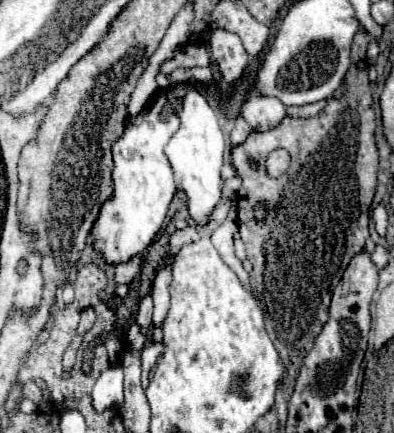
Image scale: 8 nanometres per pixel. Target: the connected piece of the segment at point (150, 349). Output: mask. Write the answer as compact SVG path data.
M152 343L149 346L143 345L143 349L139 351L141 357L142 375L141 385L143 389L147 389L149 385L149 371L155 365L157 357L163 352L163 343Z

